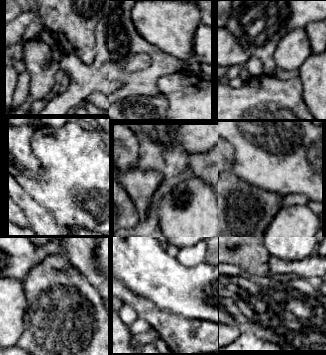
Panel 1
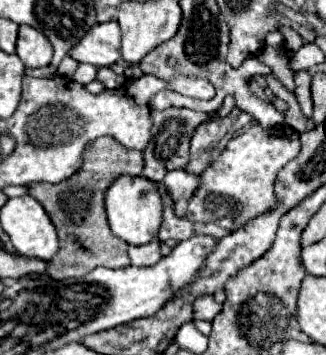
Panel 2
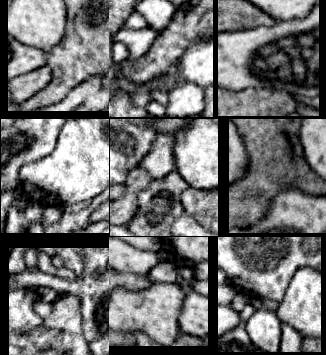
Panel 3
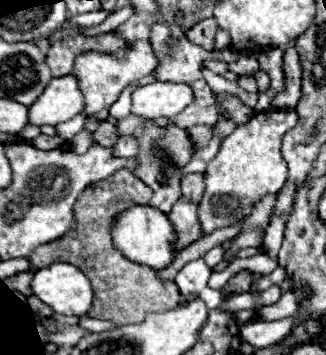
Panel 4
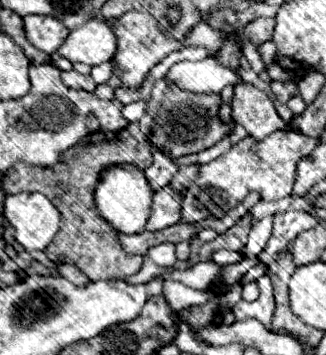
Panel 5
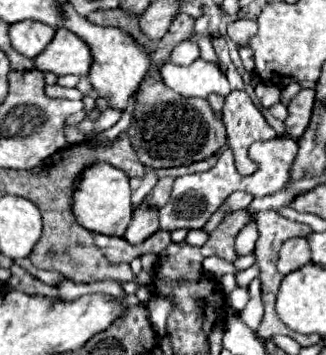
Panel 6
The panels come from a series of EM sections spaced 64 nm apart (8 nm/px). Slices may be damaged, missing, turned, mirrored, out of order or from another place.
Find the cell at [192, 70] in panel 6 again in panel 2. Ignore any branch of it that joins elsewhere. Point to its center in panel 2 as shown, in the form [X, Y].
[43, 142]

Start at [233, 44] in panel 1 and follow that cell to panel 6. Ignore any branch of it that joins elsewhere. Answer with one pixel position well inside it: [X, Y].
[67, 55]

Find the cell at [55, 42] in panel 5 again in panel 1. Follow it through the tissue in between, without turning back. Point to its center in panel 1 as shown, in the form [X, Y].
[292, 51]

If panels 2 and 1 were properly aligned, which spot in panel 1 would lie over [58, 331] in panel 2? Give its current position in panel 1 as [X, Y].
[265, 326]

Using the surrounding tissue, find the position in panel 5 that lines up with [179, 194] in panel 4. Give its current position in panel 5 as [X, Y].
[179, 172]

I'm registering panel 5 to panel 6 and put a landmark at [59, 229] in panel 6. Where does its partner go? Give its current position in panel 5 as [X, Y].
[72, 225]

